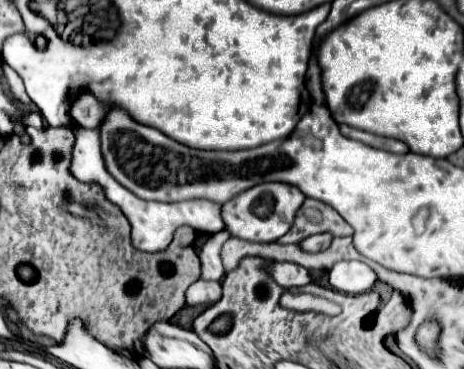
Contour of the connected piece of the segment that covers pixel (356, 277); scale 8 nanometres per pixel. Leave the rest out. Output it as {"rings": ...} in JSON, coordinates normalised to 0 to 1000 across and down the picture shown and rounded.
{"rings":[[[733,707],[711,734],[711,772],[737,794],[784,794],[810,762],[810,740],[780,707]]]}

